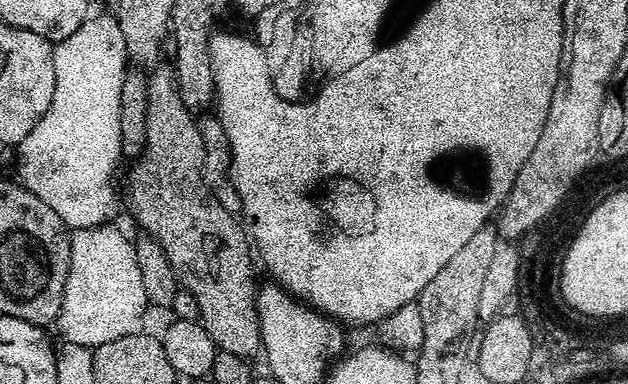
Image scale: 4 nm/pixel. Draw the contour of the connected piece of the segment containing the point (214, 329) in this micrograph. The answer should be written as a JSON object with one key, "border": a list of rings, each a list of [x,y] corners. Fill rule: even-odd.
{"border":[[[173,64],[153,66],[146,86],[146,144],[131,164],[135,165],[126,181],[126,205],[141,232],[154,238],[168,255],[179,286],[195,297],[200,323],[219,350],[254,359],[262,347],[262,332],[258,322],[259,286],[254,285],[255,258],[247,230],[206,186],[206,141],[194,122],[195,114],[180,95]]]}

